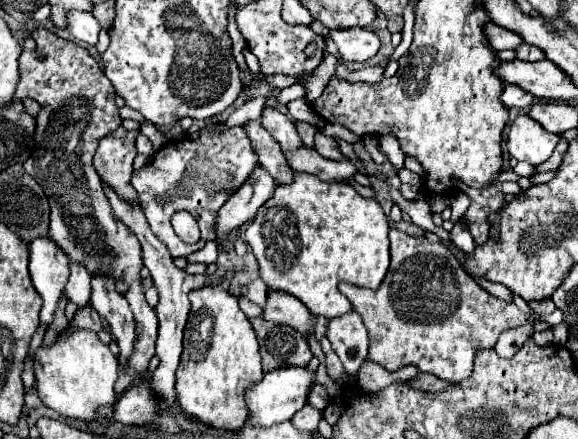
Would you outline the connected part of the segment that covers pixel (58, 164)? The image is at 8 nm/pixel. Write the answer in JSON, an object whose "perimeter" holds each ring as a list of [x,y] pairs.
{"perimeter":[[[38,28],[32,34],[36,42],[34,52],[20,56],[20,80],[16,96],[30,96],[40,104],[34,134],[34,152],[24,162],[24,170],[42,186],[50,204],[50,238],[76,262],[84,262],[88,272],[116,274],[118,280],[130,286],[126,300],[136,318],[134,352],[130,354],[130,368],[120,368],[116,380],[116,396],[126,392],[138,372],[146,372],[150,358],[156,352],[158,318],[154,308],[144,300],[140,288],[140,244],[138,238],[112,214],[110,202],[104,196],[104,186],[92,166],[98,140],[120,126],[122,118],[114,104],[114,86],[100,70],[98,62],[74,42],[62,40],[52,32]]]}

